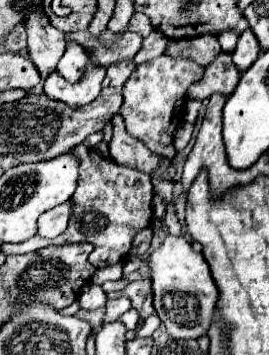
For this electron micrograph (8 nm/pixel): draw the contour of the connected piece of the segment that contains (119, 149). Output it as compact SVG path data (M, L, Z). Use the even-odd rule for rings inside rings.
M114 116L112 124L114 134L110 142L110 156L114 158L114 162L120 166L136 168L144 174L152 174L160 166L160 156L146 150L146 146L142 146L142 142L138 142L136 138L130 138L130 134L126 134L124 130L124 122L120 116Z

